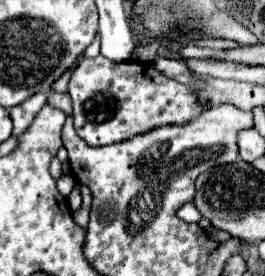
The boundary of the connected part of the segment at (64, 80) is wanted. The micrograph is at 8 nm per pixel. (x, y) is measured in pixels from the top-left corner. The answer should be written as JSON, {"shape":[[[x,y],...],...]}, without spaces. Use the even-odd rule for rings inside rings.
{"shape":[[[80,54],[80,56],[76,58],[76,62],[74,62],[74,64],[72,64],[72,66],[70,66],[70,68],[68,68],[68,70],[66,70],[66,72],[64,72],[60,78],[58,78],[58,80],[56,80],[52,86],[50,86],[50,90],[52,90],[52,92],[60,92],[60,94],[64,94],[64,92],[68,90],[68,80],[70,80],[72,68],[76,68],[76,64],[78,64],[78,60],[80,60],[80,58],[84,58],[84,54]]]}

